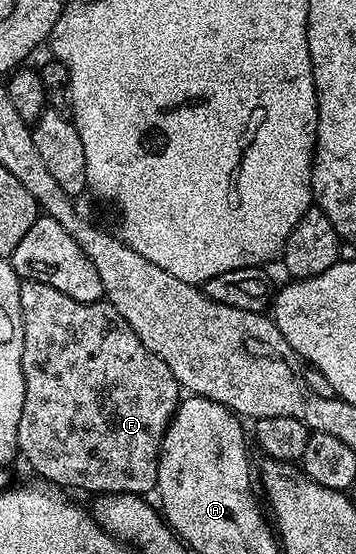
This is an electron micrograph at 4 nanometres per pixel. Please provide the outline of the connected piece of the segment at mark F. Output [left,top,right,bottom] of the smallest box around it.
[16,279,180,496]

